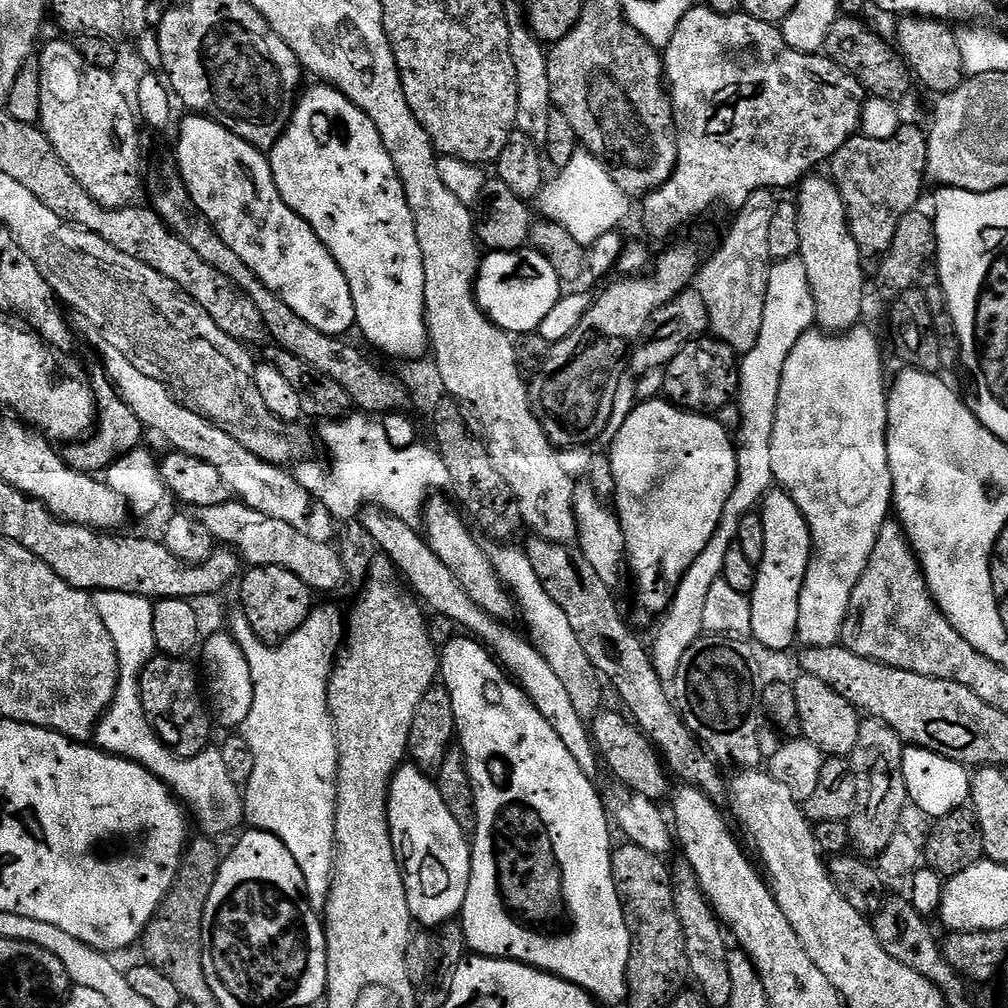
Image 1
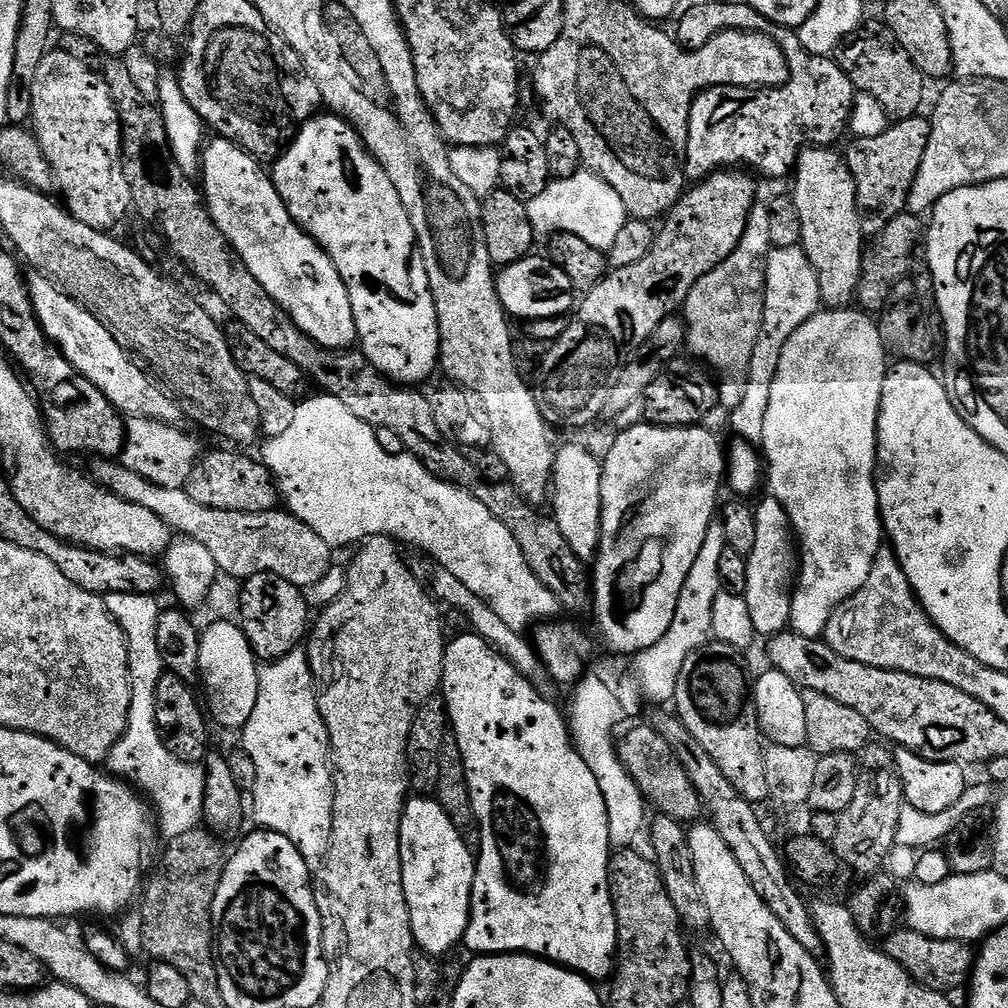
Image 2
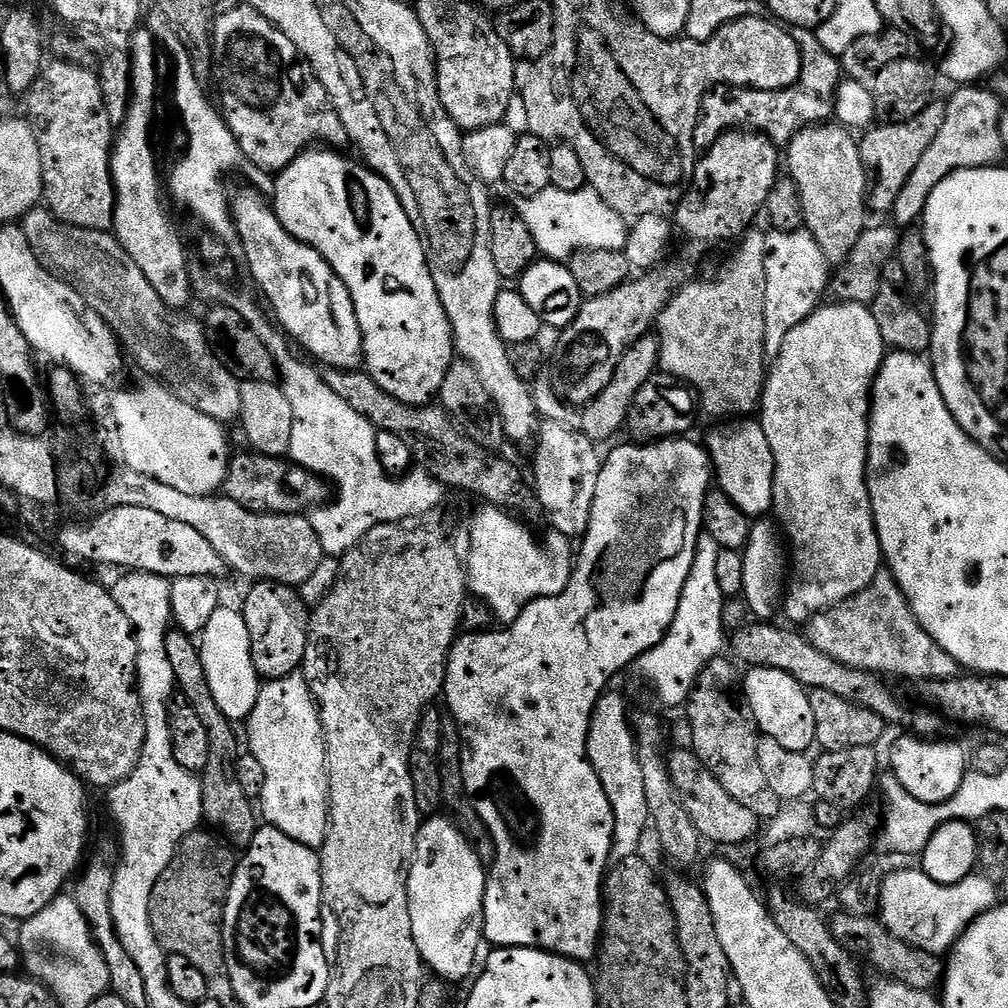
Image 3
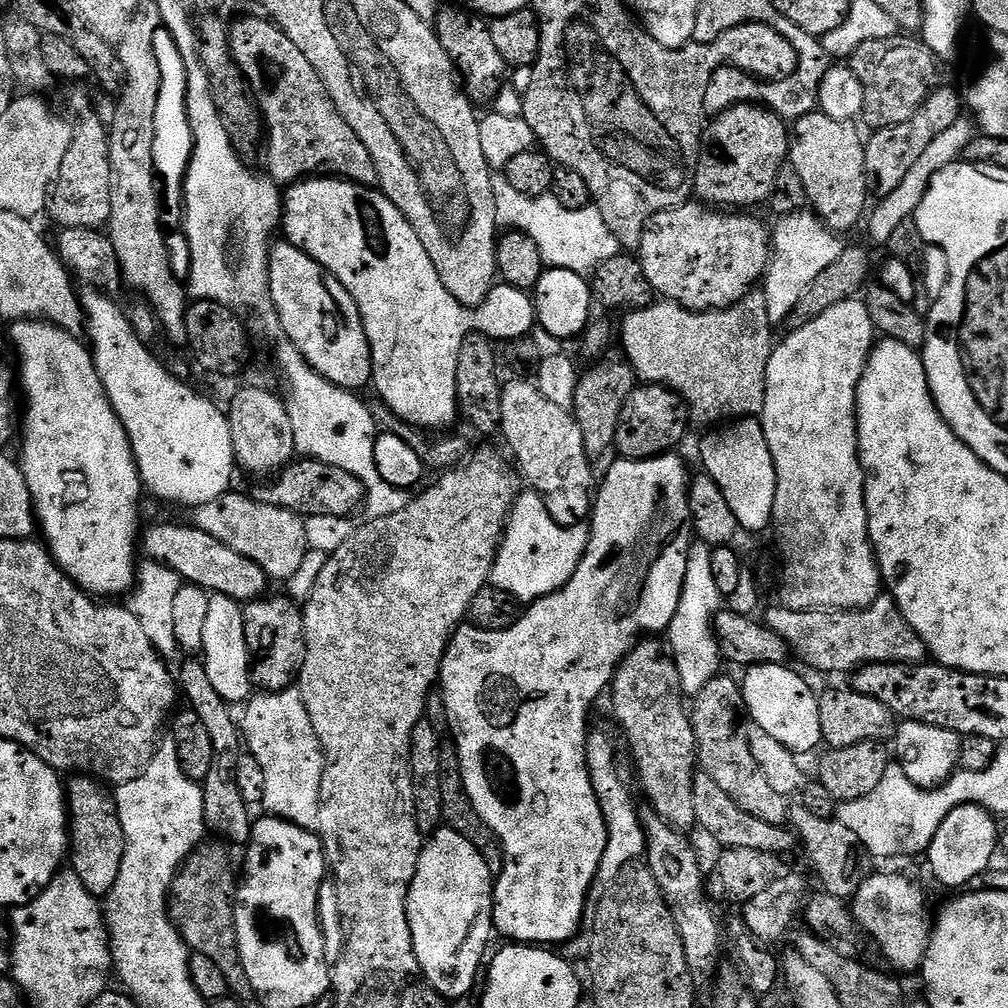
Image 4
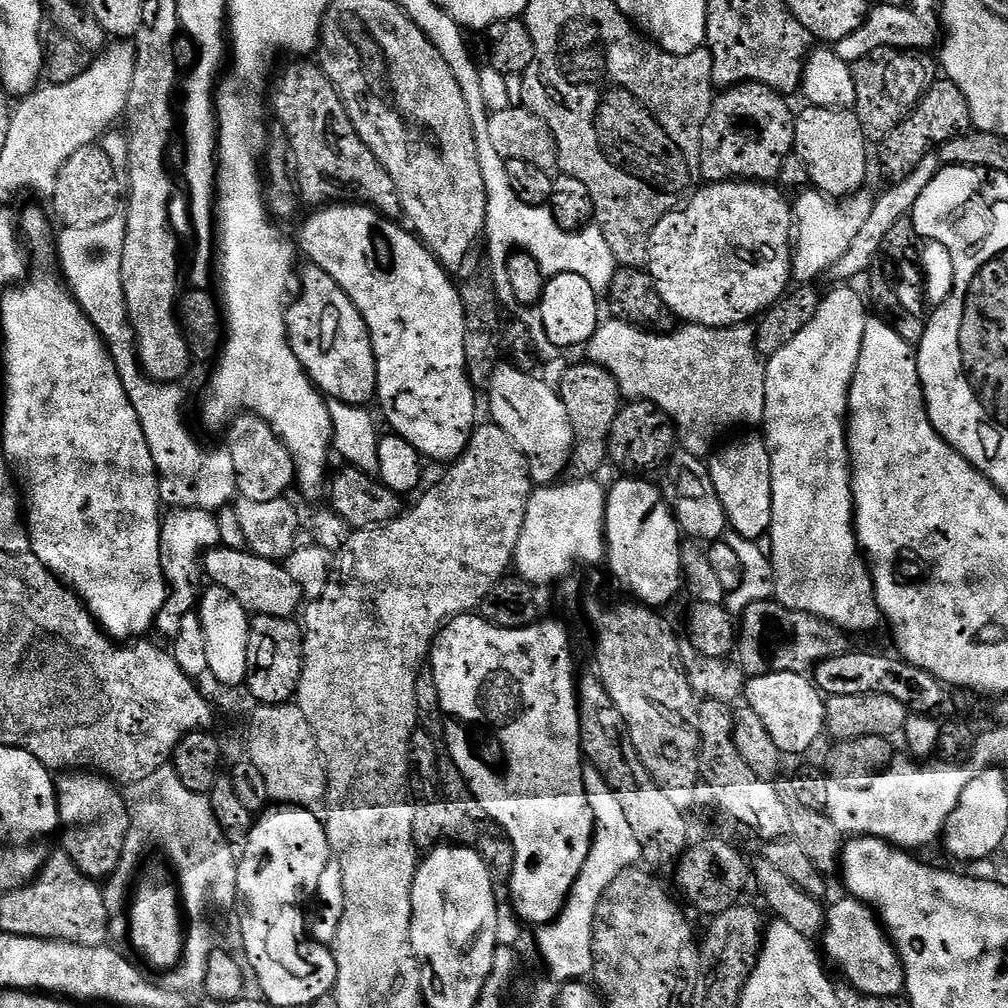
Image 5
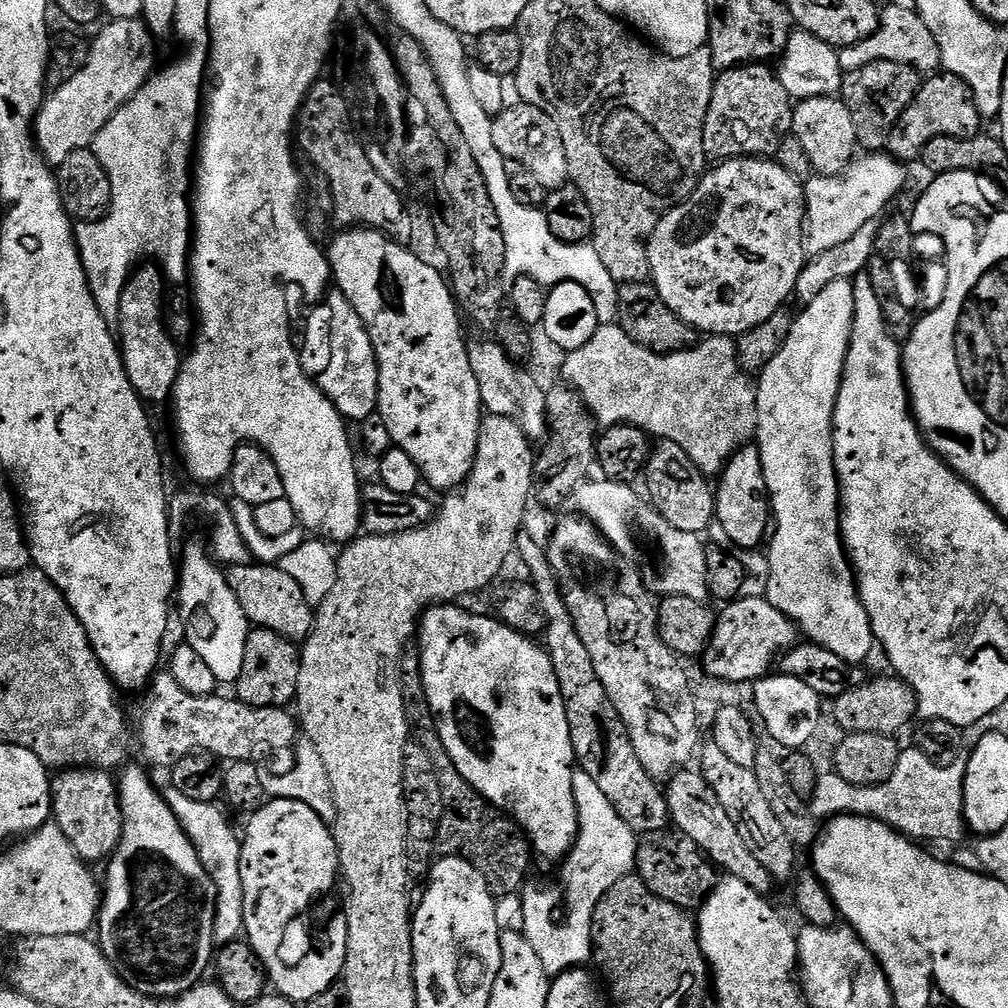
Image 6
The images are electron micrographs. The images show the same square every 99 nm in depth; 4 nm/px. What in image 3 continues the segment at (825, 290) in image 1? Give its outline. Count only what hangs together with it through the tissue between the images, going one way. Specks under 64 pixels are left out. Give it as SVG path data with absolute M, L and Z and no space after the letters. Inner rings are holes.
M825 122L804 128L786 145L786 172L798 186L798 194L802 194L804 228L814 238L814 242L822 246L822 254L826 254L829 265L843 264L845 258L854 250L858 238L862 238L866 227L864 219L870 216L868 172L862 162L857 137L848 128L836 122Z

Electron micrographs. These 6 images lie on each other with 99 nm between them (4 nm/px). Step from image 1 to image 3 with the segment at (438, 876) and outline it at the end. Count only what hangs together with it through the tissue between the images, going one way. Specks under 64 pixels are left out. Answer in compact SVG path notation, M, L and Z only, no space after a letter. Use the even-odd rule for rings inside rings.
M428 818L421 823L408 875L408 905L412 937L420 958L445 982L473 975L476 951L484 940L486 865L451 819Z

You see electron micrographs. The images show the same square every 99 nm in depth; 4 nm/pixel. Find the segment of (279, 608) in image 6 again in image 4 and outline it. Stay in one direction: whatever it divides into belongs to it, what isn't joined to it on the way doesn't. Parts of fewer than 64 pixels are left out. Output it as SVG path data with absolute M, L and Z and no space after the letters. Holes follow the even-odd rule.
M156 524L142 536L142 552L147 559L165 564L180 575L181 581L208 589L217 596L228 596L232 600L251 602L261 599L270 587L268 575L256 562L250 562L238 550L230 550L218 538L206 534L201 528L184 524Z

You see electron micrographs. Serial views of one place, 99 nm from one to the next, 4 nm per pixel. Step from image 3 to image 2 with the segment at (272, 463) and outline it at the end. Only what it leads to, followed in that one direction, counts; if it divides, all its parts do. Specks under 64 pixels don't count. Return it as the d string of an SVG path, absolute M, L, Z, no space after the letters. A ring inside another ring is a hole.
M205 451L197 459L196 467L192 469L186 485L190 498L214 510L230 510L246 514L273 511L281 503L282 496L267 463L260 461L259 464L254 457L243 456L240 453L243 451L232 451L236 452Z

